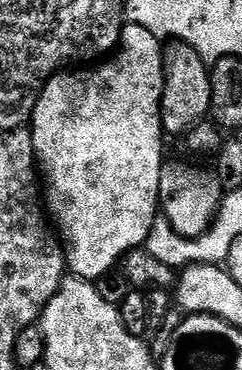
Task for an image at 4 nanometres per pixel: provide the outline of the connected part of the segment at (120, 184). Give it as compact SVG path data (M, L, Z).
M124 24L123 33L119 36L117 54L94 67L84 68L82 71L60 71L54 73L43 85L41 95L35 104L35 110L31 116L31 130L33 131L33 147L35 148L35 159L41 181L44 186L51 185L51 205L49 201L49 213L57 226L58 236L61 238L63 252L67 259L67 268L74 276L82 277L85 281L95 283L99 278L106 277L112 271L111 268L118 266L123 257L132 249L146 246L147 236L154 227L160 216L159 203L163 211L162 216L167 220L178 234L185 238L202 237L210 229L219 205L224 196L222 185L212 170L207 170L171 161L163 166L163 120L161 119L161 95L163 94L163 47L164 42L153 35L153 31L145 31L140 25Z

